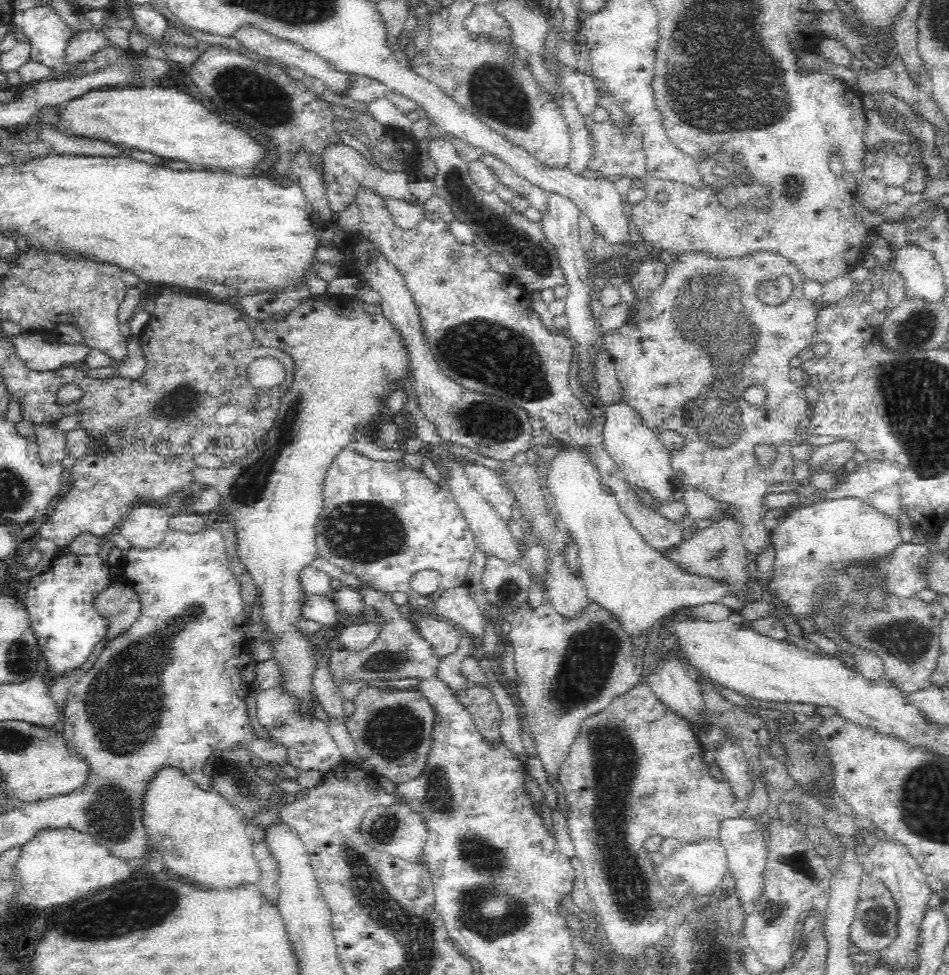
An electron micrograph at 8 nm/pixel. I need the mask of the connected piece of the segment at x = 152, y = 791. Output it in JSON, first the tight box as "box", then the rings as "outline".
{"box":[143,768,260,890],"outline":[[[168,768],[152,780],[146,798],[143,822],[150,843],[159,851],[169,872],[192,878],[208,890],[232,890],[260,880],[258,862],[252,858],[253,840],[248,838],[248,827],[220,795],[198,789],[180,771]]]}

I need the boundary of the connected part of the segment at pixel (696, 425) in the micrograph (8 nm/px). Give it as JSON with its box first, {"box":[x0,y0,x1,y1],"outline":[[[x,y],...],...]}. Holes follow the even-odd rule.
{"box":[603,248,817,555],"outline":[[[616,248],[610,257],[616,260],[618,268],[624,268],[625,264],[626,280],[618,289],[622,304],[628,307],[629,316],[620,329],[603,334],[604,345],[615,361],[623,400],[640,412],[650,429],[676,430],[684,435],[684,448],[671,454],[671,470],[675,479],[682,486],[691,485],[703,490],[719,503],[734,506],[741,513],[741,539],[745,548],[758,555],[767,546],[768,536],[768,528],[763,521],[763,500],[773,484],[793,481],[795,460],[790,453],[790,440],[795,437],[800,421],[808,415],[806,390],[792,383],[789,377],[789,361],[807,348],[817,324],[812,301],[802,294],[802,285],[806,281],[803,272],[789,258],[762,248],[741,253],[740,258],[720,259],[701,251],[690,251],[667,264],[665,279],[657,288],[640,295],[631,283],[632,271],[623,256],[624,250]],[[780,277],[788,277],[793,284],[787,303],[788,308],[792,306],[796,312],[782,312],[786,303],[773,307],[758,295],[760,287],[776,282]],[[806,310],[812,312],[808,316],[810,324],[798,324],[800,318],[806,320]],[[746,388],[762,390],[764,401],[755,405],[748,403],[744,394],[748,392]],[[756,445],[772,447],[773,458],[768,465],[760,465],[755,453]]]}

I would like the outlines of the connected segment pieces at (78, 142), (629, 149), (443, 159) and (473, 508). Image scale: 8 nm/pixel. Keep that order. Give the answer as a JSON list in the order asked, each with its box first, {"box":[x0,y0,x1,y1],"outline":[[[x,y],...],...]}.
[{"box":[42,130,128,157],"outline":[[[42,130],[42,139],[53,145],[52,151],[72,156],[128,157],[126,147],[104,143],[101,140],[88,140],[62,136],[62,132]]]},{"box":[586,120,647,179],"outline":[[[611,120],[591,125],[589,129],[589,138],[591,139],[592,154],[590,160],[588,160],[586,164],[586,168],[592,170],[592,172],[599,172],[599,174],[609,179],[612,179],[613,176],[628,174],[644,176],[647,158],[643,145],[641,128],[635,126],[632,122],[630,130],[631,131],[624,137],[623,132],[619,131]]]},{"box":[425,138,567,292],"outline":[[[426,138],[425,157],[434,160],[437,167],[433,182],[436,195],[450,206],[455,219],[472,228],[472,234],[486,244],[492,254],[504,258],[511,268],[511,278],[527,292],[542,291],[567,284],[560,266],[559,252],[546,237],[541,221],[533,222],[517,212],[511,203],[504,202],[496,191],[484,191],[471,179],[468,163],[462,161],[446,138]]]},{"box":[441,459,523,565],"outline":[[[444,459],[441,463],[451,471],[450,480],[446,484],[455,497],[455,501],[459,504],[459,509],[463,512],[463,515],[467,517],[471,531],[475,533],[477,548],[486,555],[491,553],[494,556],[509,557],[509,560],[516,560],[520,565],[523,565],[523,559],[517,546],[517,540],[512,537],[512,533],[510,533],[508,529],[507,521],[498,515],[494,507],[490,506],[482,495],[474,493],[474,488],[472,488],[471,483],[463,472],[464,461],[458,459],[448,461]]]}]

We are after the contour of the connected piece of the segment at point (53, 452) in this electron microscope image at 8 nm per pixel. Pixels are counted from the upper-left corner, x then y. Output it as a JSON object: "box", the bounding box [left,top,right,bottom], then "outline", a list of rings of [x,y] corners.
{"box":[34,418,67,461],"outline":[[[54,418],[44,424],[34,424],[34,437],[39,445],[39,458],[44,461],[62,460],[67,454],[67,432],[60,428],[61,418]]]}

